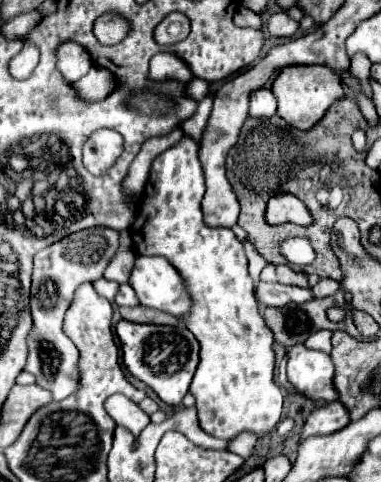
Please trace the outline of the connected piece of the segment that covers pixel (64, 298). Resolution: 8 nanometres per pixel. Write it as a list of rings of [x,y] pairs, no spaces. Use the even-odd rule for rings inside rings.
[[[90,227],[72,233],[34,255],[34,273],[30,289],[32,329],[28,333],[28,359],[24,371],[36,377],[36,385],[50,389],[54,401],[62,401],[78,389],[78,351],[62,331],[64,313],[70,307],[74,289],[80,283],[96,281],[102,277],[116,247],[118,233],[114,229]]]

